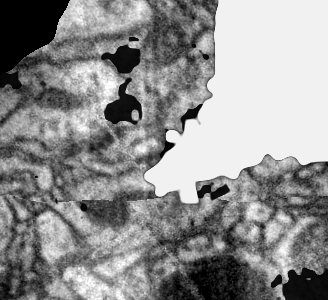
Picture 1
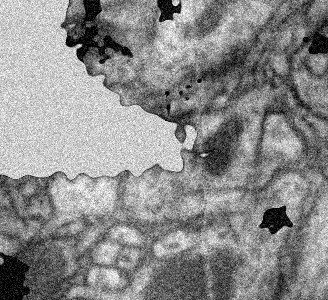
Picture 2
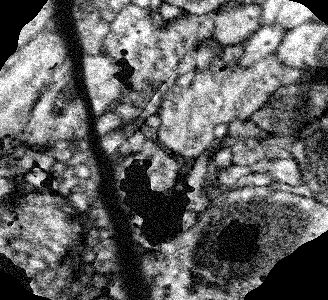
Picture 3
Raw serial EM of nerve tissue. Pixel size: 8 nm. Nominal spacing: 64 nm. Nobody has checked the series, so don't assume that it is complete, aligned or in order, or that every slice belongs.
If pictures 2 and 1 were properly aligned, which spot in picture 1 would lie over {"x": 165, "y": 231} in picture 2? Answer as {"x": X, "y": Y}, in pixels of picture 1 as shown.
{"x": 201, "y": 232}

